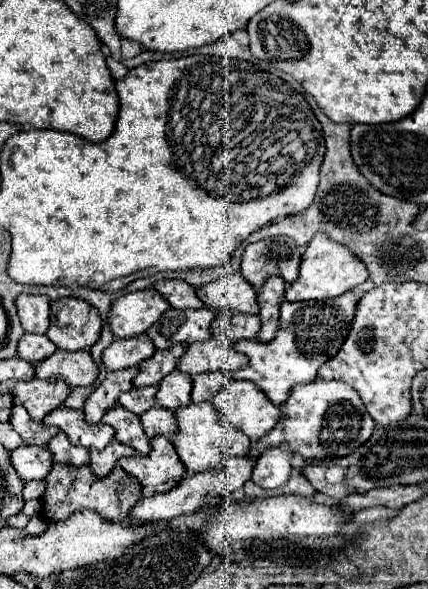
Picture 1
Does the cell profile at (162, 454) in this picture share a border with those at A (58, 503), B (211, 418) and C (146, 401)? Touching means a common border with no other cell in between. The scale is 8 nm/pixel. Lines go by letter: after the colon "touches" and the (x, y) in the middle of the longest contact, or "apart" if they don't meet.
A: touches (130, 476)
B: touches (177, 455)
C: apart

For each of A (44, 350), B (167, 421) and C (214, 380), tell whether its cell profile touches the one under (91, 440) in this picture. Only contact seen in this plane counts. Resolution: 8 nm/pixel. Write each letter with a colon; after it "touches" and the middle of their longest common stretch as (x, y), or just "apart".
A: apart
B: apart
C: apart

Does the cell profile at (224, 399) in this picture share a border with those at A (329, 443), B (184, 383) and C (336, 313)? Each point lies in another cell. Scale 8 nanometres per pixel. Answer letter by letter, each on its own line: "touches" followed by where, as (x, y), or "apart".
A: touches (281, 414)
B: apart
C: touches (259, 388)

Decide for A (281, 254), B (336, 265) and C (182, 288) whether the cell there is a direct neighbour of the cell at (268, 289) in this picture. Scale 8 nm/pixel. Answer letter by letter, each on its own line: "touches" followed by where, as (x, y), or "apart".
A: touches (269, 277)
B: touches (285, 291)
C: apart

